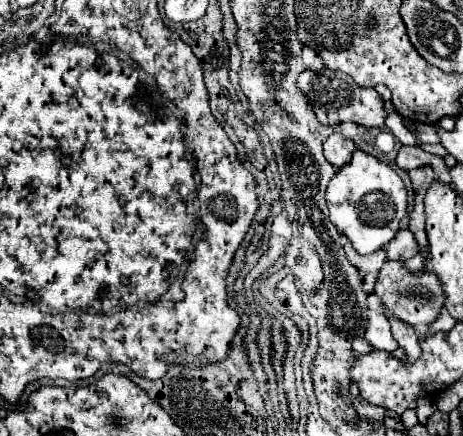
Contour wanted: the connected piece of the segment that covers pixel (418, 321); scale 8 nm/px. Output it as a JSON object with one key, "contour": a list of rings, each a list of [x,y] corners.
{"contour":[[[386,261],[374,293],[384,301],[384,305],[390,309],[394,317],[398,317],[402,323],[412,325],[412,327],[426,327],[434,323],[440,315],[440,309],[444,307],[444,293],[442,293],[442,283],[438,281],[438,275],[434,271],[408,271],[404,267],[404,261]]]}

